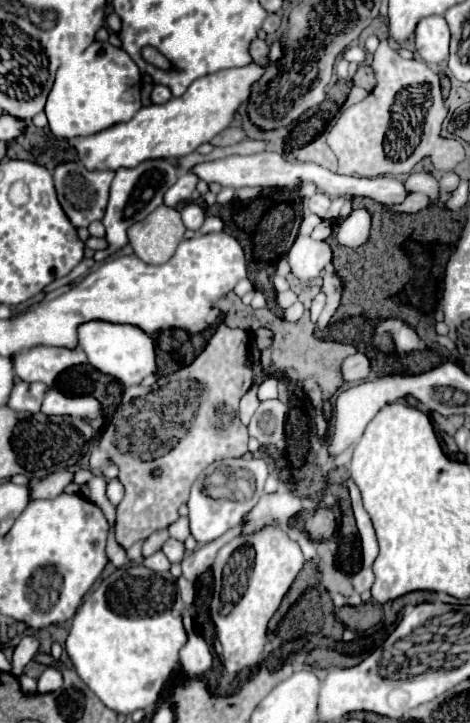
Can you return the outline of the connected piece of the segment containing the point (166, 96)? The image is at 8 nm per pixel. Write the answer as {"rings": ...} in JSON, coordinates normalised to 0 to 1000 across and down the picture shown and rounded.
{"rings":[[[330,118],[326,129],[321,129],[321,140],[326,142],[355,142],[364,137],[364,126],[351,118]]]}

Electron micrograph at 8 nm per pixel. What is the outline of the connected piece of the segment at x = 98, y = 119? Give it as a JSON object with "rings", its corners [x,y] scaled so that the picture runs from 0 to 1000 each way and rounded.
{"rings":[[[202,57],[168,79],[134,87],[104,129],[96,156],[104,181],[126,192],[189,189],[253,167],[274,167],[300,151],[300,98],[283,82],[232,59]]]}

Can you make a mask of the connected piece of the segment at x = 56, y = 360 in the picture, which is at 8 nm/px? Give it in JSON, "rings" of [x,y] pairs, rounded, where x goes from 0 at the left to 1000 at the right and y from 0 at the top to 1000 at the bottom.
{"rings":[[[74,477],[74,483],[57,483],[32,494],[32,516],[49,527],[87,527],[109,535],[130,513],[177,502],[185,502],[185,491],[172,480],[126,483]]]}

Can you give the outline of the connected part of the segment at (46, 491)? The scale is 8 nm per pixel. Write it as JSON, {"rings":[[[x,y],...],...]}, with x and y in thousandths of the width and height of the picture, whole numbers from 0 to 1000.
{"rings":[[[121,651],[96,663],[87,663],[79,671],[66,674],[66,682],[62,682],[62,690],[74,693],[74,690],[117,690],[155,663],[155,654],[147,651]]]}

